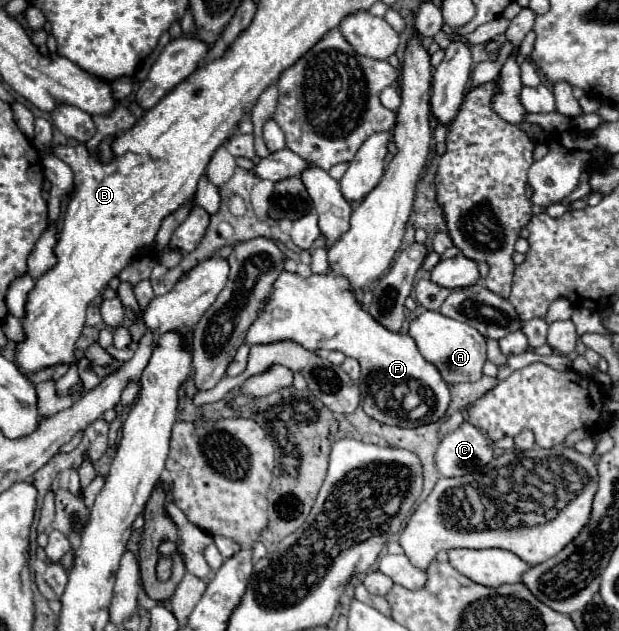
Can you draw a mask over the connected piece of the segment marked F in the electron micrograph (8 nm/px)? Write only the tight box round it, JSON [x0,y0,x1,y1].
[245,270,451,428]

